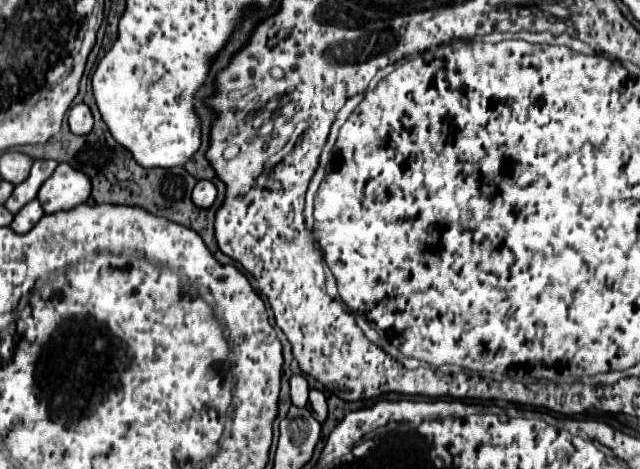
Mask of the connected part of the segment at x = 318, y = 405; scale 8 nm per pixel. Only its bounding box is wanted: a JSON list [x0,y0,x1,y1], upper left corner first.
[309,389,327,421]

